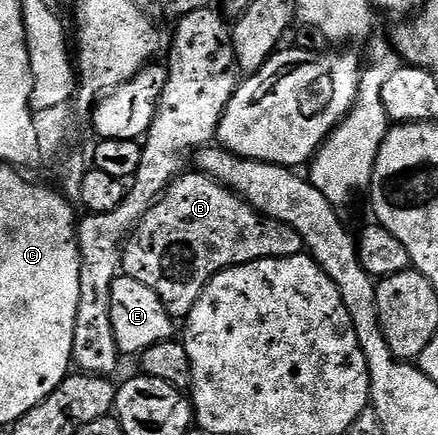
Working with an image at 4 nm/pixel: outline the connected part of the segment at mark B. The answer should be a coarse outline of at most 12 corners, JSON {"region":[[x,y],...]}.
{"region":[[182,174],[122,272],[187,317],[221,271],[303,251],[212,176]]}

